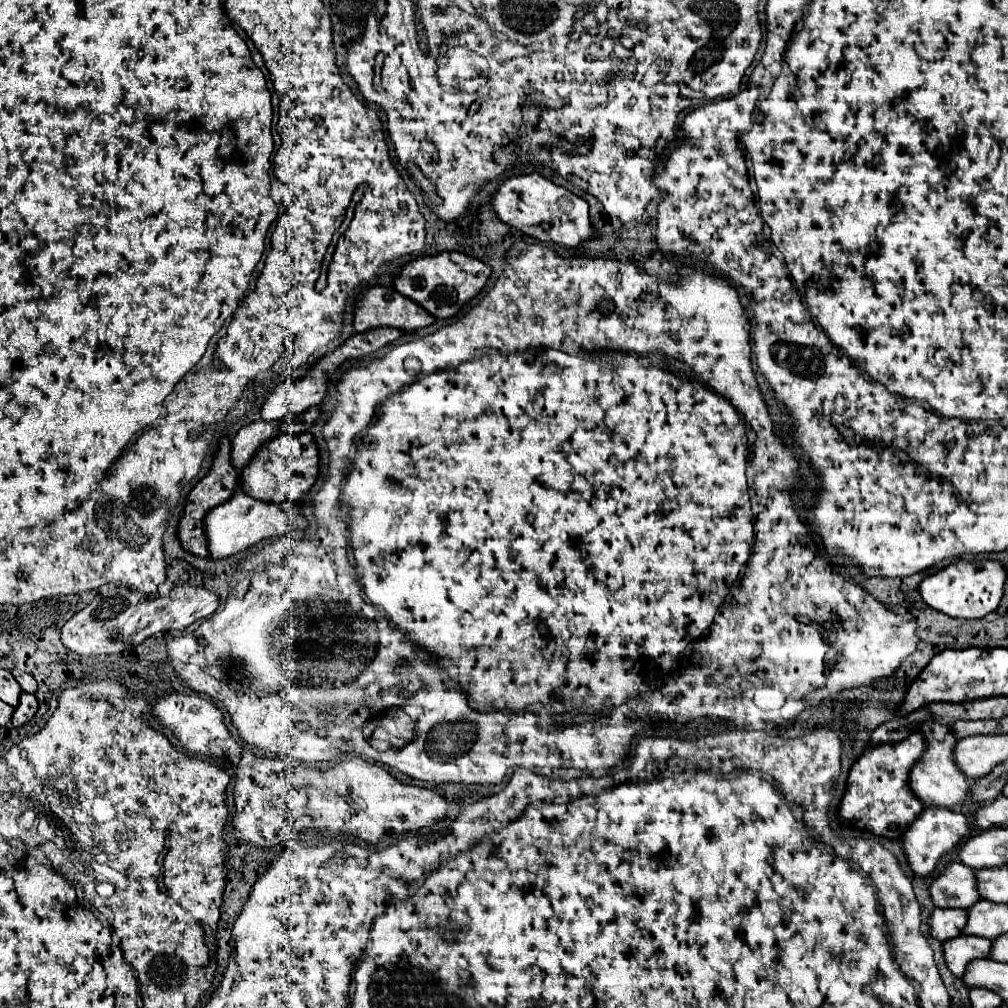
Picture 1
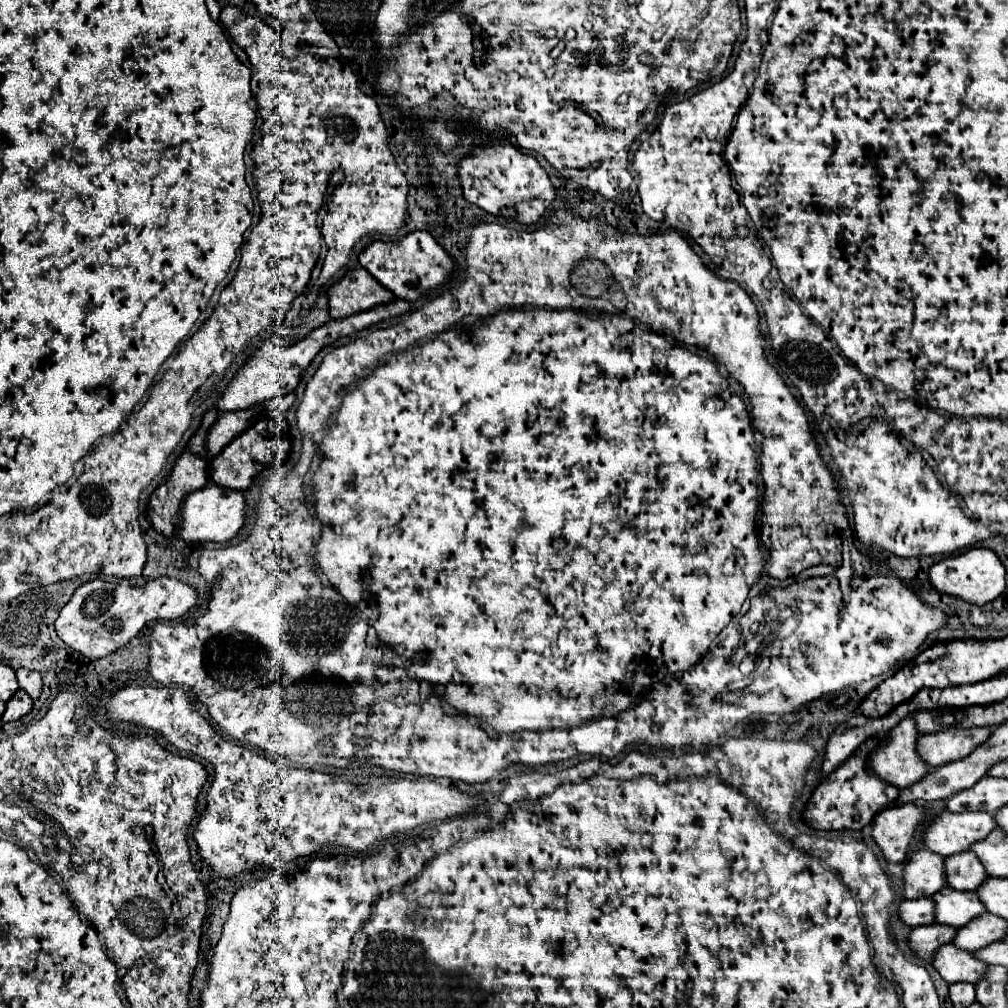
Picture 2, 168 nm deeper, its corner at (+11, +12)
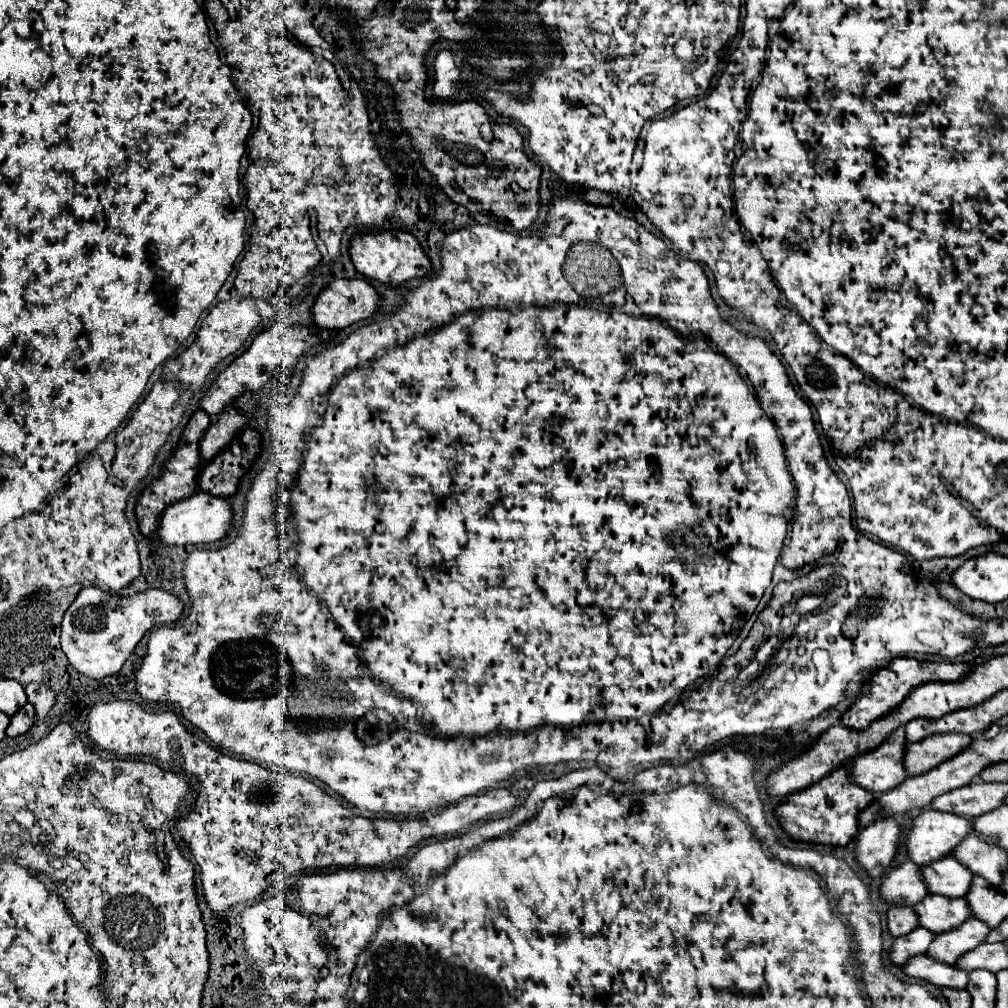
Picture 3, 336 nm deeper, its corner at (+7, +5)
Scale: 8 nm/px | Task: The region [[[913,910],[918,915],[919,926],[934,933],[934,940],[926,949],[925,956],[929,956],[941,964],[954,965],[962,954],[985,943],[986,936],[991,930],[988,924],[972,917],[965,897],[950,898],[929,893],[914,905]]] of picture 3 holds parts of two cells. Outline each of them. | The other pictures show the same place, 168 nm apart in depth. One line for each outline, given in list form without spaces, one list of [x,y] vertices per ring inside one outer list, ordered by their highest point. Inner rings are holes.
[[[927,894],[913,907],[918,915],[918,924],[934,934],[958,928],[972,917],[965,897],[950,898],[938,894]]]
[[[971,917],[965,923],[959,924],[958,928],[934,934],[934,940],[926,949],[925,956],[941,964],[954,965],[962,954],[985,943],[990,930],[988,924]]]

